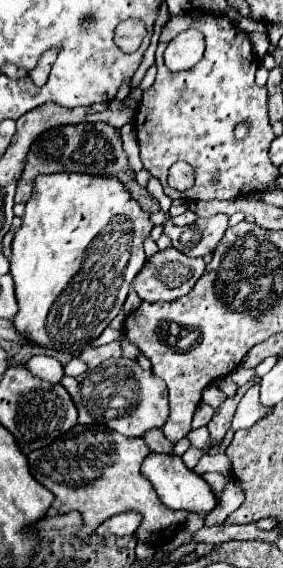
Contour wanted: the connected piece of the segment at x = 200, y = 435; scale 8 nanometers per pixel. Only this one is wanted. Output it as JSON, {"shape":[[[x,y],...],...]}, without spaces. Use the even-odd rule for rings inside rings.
{"shape":[[[202,426],[202,428],[198,428],[198,430],[192,430],[192,432],[188,434],[188,438],[190,438],[192,446],[200,448],[202,452],[210,452],[210,450],[214,448],[212,442],[210,442],[210,432],[208,432],[206,426]]]}

